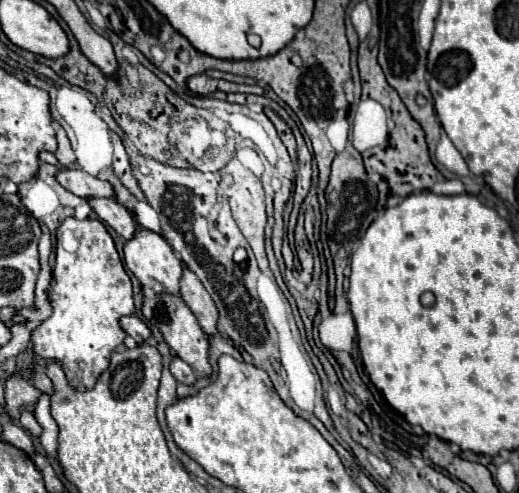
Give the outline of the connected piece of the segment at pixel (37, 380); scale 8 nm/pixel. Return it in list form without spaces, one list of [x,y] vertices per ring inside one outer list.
[[[37,372],[37,374],[33,376],[33,386],[35,386],[37,390],[45,392],[45,394],[53,394],[53,382],[47,378],[45,372]]]

